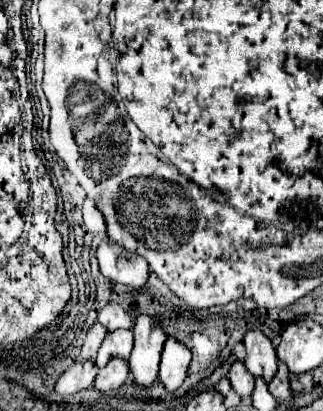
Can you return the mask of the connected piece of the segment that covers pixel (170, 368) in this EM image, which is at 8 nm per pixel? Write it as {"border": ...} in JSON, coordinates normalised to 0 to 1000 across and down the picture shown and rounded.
{"border":[[[514,825],[502,878],[495,878],[495,927],[520,956],[539,956],[576,922],[576,898],[588,888],[594,859],[576,839],[557,839],[545,825]]]}

